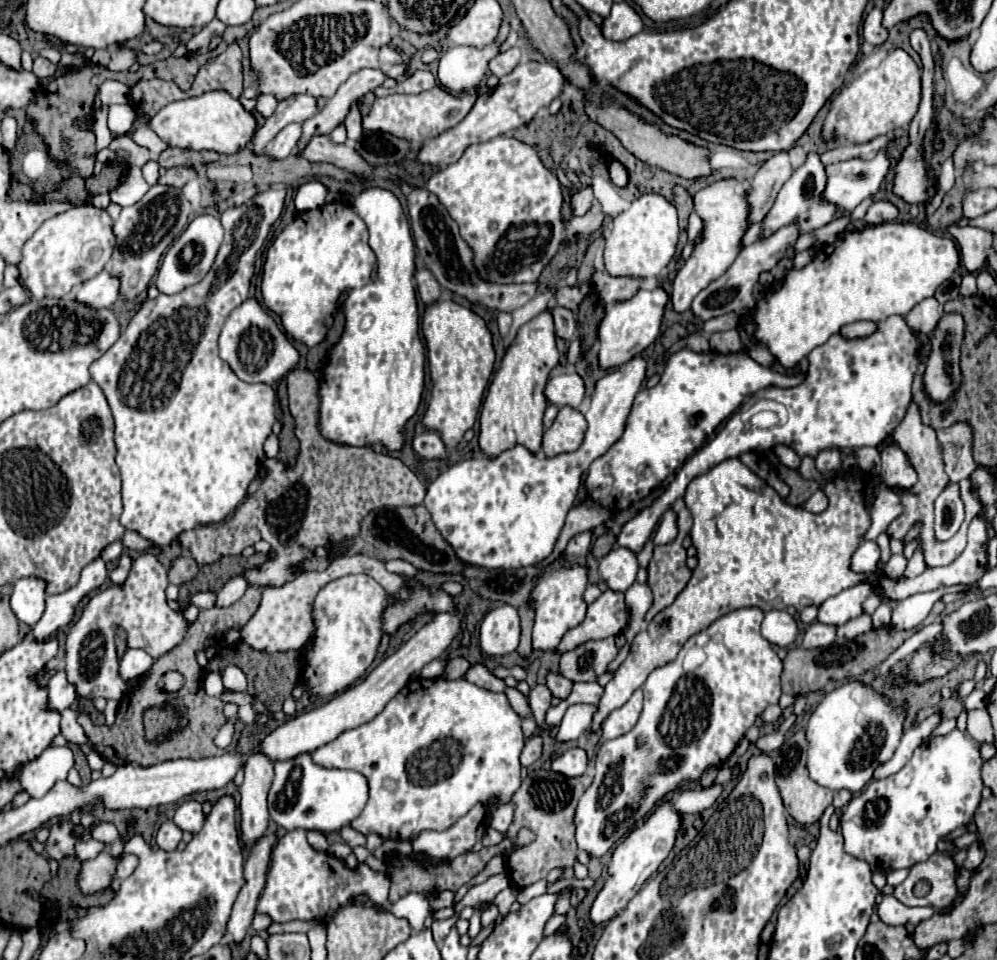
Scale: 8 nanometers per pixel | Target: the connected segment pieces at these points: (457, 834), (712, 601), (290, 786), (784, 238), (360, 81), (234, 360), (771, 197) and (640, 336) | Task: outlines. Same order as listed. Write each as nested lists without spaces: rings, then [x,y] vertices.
[[[476,804],[450,828],[442,832],[436,830],[422,832],[416,840],[412,840],[412,848],[416,854],[426,854],[438,860],[452,860],[468,852],[476,842],[480,842],[486,828],[488,828],[488,808],[484,804]]]
[[[728,458],[706,474],[696,476],[686,488],[684,502],[694,518],[690,536],[698,564],[678,598],[656,614],[646,630],[634,636],[628,658],[604,688],[592,730],[614,708],[620,708],[654,668],[674,660],[690,636],[732,610],[748,606],[764,612],[786,610],[788,606],[802,610],[806,606],[820,606],[826,598],[860,582],[870,582],[876,594],[880,594],[876,574],[856,574],[850,568],[850,558],[870,528],[866,512],[870,494],[870,476],[836,476],[828,482],[828,508],[812,514],[786,504],[774,488],[750,472],[738,458]]]
[[[310,754],[274,764],[274,772],[276,772],[276,776],[274,776],[274,782],[272,782],[272,788],[270,788],[270,794],[268,794],[270,818],[278,826],[282,826],[284,830],[302,828],[302,830],[318,830],[318,832],[324,832],[324,834],[340,832],[344,826],[350,826],[352,820],[356,820],[360,816],[360,812],[364,810],[364,806],[366,806],[368,780],[360,772],[322,768],[322,766],[312,762]]]
[[[790,222],[788,226],[782,226],[780,230],[772,232],[766,238],[756,240],[750,246],[744,246],[742,252],[736,256],[736,260],[732,262],[732,266],[716,280],[712,280],[692,302],[692,310],[696,316],[700,316],[702,320],[710,320],[728,312],[736,312],[736,314],[746,314],[752,312],[756,308],[756,302],[752,298],[752,288],[758,282],[758,276],[762,272],[772,272],[778,262],[788,254],[788,248],[792,248],[798,240],[798,222]]]
[[[366,68],[350,76],[350,80],[338,88],[338,92],[324,104],[324,108],[320,108],[316,116],[302,124],[302,136],[296,144],[296,154],[302,154],[314,136],[328,136],[334,128],[344,124],[350,108],[358,104],[364,94],[374,92],[384,82],[384,78],[386,76],[374,68]]]
[[[248,298],[242,306],[230,312],[222,334],[220,334],[220,356],[232,368],[232,372],[244,382],[262,382],[262,384],[276,384],[284,378],[298,362],[298,352],[288,340],[288,336],[278,328],[274,318],[264,312],[264,308],[254,300]]]
[[[794,146],[786,152],[776,152],[770,160],[764,162],[764,166],[750,182],[754,184],[754,192],[750,192],[750,204],[754,204],[754,216],[750,216],[750,224],[760,222],[768,214],[782,184],[792,176],[796,168],[804,164],[804,160],[806,152],[802,146]]]
[[[640,288],[632,298],[612,304],[606,310],[606,316],[600,322],[598,338],[600,338],[600,368],[616,368],[626,364],[630,358],[638,356],[642,350],[646,350],[656,336],[660,334],[664,308],[668,302],[668,294],[664,288],[644,290]]]

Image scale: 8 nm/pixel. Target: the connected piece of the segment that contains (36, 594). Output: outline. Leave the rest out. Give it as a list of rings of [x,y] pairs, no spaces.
[[[22,578],[14,582],[14,588],[10,592],[10,608],[18,618],[18,622],[34,626],[44,612],[44,600],[46,600],[46,584],[42,584],[42,580]]]

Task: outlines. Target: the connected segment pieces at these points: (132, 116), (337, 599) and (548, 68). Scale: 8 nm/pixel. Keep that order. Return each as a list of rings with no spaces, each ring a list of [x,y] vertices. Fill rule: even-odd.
[[[110,104],[108,106],[108,128],[112,134],[122,136],[130,132],[134,120],[136,120],[136,112],[130,108],[130,104]]]
[[[352,574],[338,578],[314,600],[314,636],[310,638],[310,650],[304,654],[300,680],[312,694],[332,696],[346,690],[356,682],[376,658],[378,640],[382,638],[380,614],[392,600],[386,598],[384,588],[366,574]]]
[[[522,62],[518,64],[518,68],[514,68],[510,76],[502,76],[500,84],[494,90],[490,90],[490,94],[478,96],[474,108],[460,124],[446,130],[438,138],[428,140],[418,152],[418,160],[422,164],[452,164],[454,160],[458,160],[458,156],[462,156],[462,152],[470,144],[480,144],[496,136],[508,134],[512,128],[518,128],[524,122],[528,122],[540,108],[548,106],[554,98],[558,98],[566,86],[568,80],[556,64]]]

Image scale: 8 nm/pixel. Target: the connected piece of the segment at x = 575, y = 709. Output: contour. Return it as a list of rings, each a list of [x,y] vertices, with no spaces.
[[[572,704],[568,706],[560,728],[558,728],[558,740],[560,742],[569,742],[576,740],[583,729],[591,726],[592,719],[596,712],[596,704]]]

